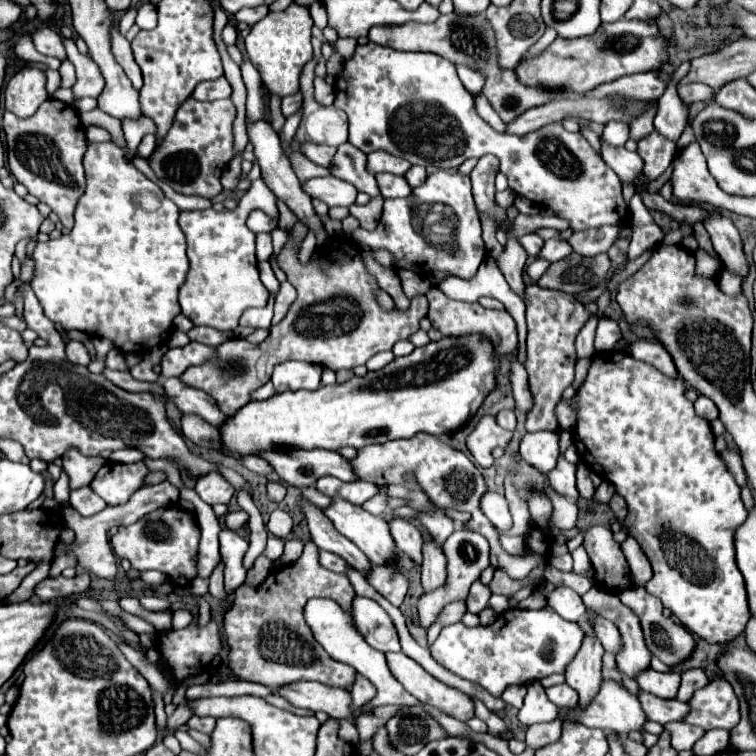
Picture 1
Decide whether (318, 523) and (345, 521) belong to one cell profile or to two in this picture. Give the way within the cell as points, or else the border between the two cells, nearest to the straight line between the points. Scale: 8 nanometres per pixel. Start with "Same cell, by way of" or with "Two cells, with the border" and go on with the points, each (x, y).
Two cells, with the border (322, 510), (332, 521), (334, 528), (364, 552), (371, 563)

